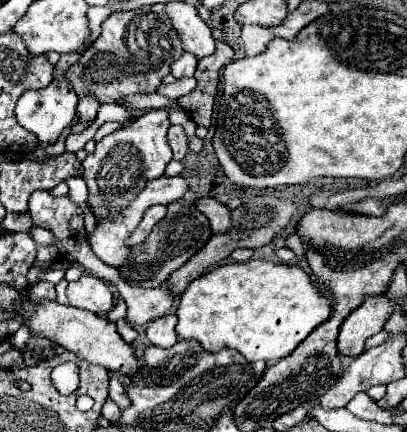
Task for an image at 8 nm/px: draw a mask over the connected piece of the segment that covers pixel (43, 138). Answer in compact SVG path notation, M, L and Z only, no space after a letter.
M68 53L68 55L62 55L60 61L56 63L54 67L54 81L44 87L44 89L38 89L38 91L26 91L18 103L16 103L16 118L18 123L22 125L28 131L34 133L38 139L38 147L30 153L26 153L22 159L28 159L28 161L48 161L52 159L52 155L46 153L46 149L50 145L54 145L62 131L66 127L70 127L72 119L76 117L76 105L78 105L78 97L74 95L74 91L70 91L66 79L64 79L64 71L76 63L80 59L80 53Z

